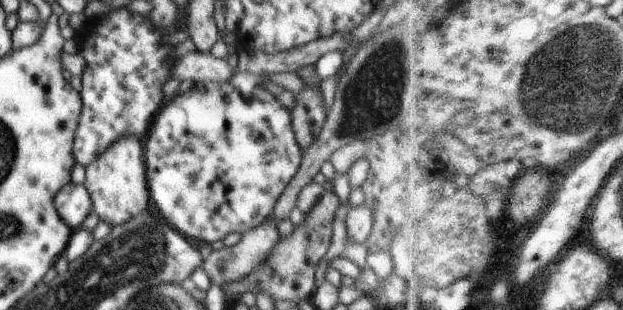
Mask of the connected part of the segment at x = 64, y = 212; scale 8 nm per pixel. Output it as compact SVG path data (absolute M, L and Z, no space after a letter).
M72 182L62 187L54 198L58 216L72 229L77 229L93 209L90 194L84 185Z

